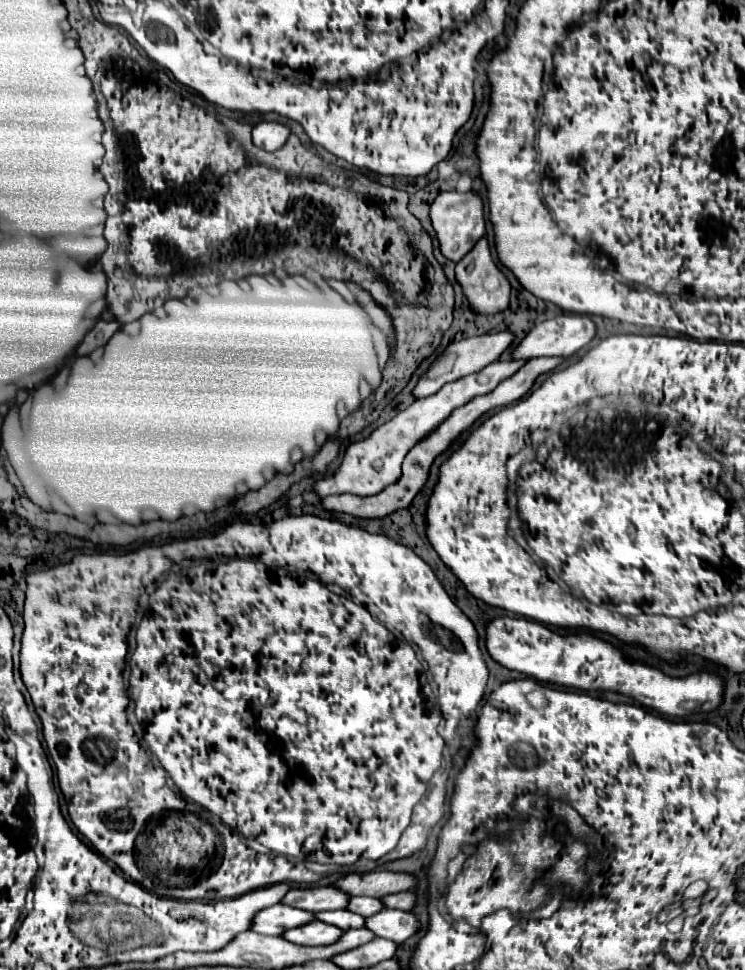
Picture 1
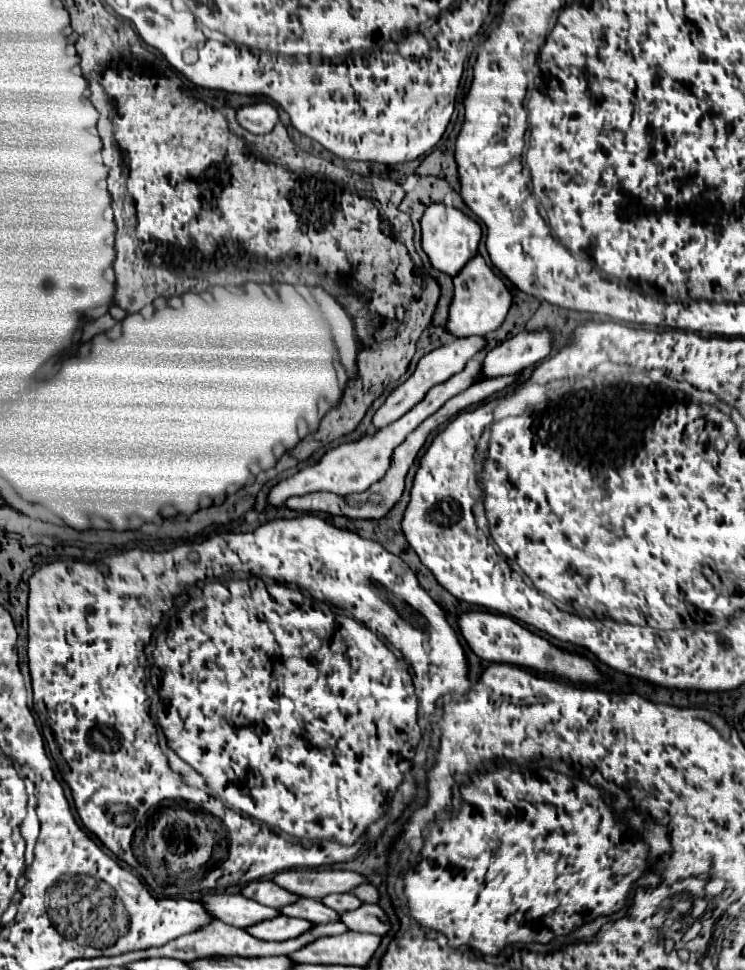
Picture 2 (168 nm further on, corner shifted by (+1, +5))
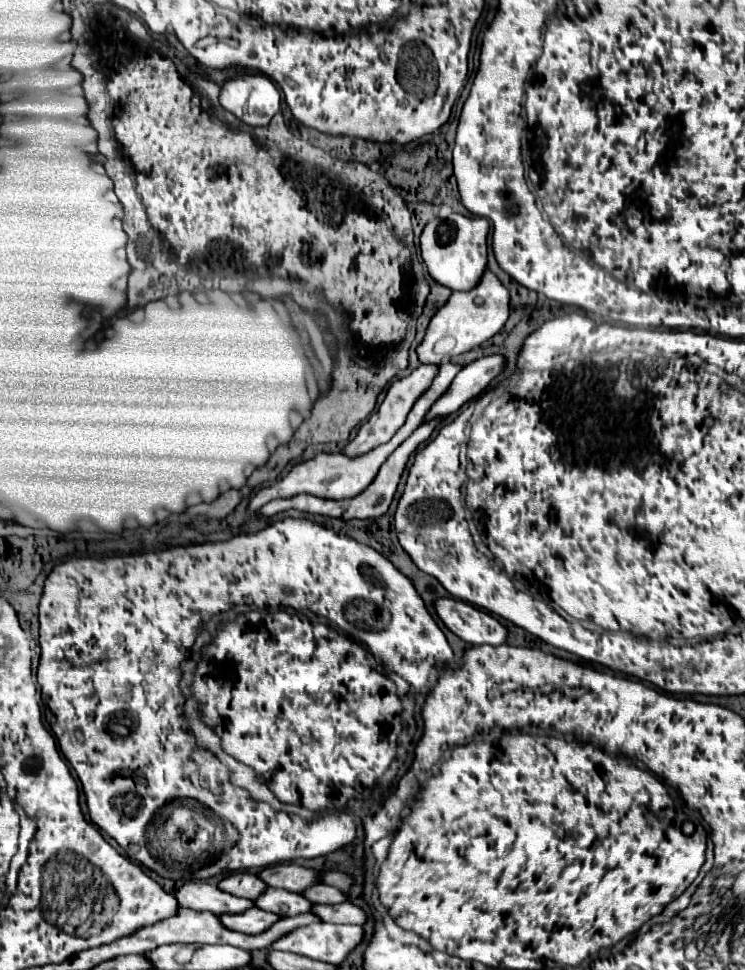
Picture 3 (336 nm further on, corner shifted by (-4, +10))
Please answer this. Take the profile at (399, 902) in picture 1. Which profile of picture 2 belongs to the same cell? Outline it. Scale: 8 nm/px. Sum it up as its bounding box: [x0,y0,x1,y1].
[352,883,378,903]

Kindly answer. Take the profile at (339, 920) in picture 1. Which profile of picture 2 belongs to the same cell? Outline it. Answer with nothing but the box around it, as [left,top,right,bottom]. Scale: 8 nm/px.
[278,899,338,923]

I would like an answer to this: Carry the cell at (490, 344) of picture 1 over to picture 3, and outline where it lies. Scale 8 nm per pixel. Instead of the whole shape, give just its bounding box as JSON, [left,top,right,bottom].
[343,364,439,456]

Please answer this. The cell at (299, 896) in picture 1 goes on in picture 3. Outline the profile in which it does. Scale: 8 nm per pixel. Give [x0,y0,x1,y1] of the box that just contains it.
[219,872,267,900]

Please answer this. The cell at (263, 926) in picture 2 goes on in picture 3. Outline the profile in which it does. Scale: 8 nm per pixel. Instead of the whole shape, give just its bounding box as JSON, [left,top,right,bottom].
[219,908,279,934]

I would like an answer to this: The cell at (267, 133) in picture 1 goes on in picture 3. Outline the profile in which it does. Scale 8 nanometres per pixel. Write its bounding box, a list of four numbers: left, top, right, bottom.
[221,74,279,126]

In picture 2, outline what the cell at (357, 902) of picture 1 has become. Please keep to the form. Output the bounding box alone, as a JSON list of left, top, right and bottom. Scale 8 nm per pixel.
[320,893,360,913]

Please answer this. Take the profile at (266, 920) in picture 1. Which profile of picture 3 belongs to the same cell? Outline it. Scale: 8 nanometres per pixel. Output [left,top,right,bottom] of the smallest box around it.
[175,882,255,916]

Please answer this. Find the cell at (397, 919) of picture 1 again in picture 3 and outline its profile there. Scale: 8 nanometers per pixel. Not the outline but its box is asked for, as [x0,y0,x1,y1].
[313,902,367,926]

